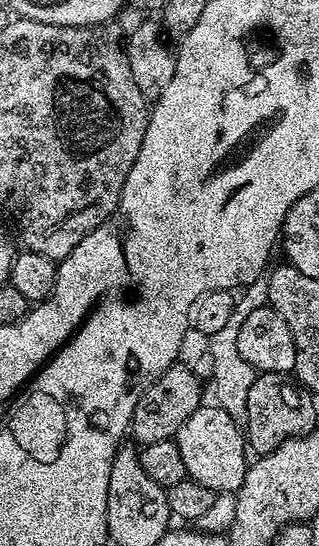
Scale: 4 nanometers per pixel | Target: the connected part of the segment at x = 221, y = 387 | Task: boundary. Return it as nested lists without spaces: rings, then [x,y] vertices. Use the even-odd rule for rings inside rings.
[[[266,278],[250,283],[240,292],[235,302],[234,311],[229,319],[229,324],[225,325],[225,329],[218,330],[216,334],[209,337],[209,343],[211,343],[212,349],[216,351],[211,361],[214,404],[224,409],[225,413],[229,414],[229,417],[232,418],[233,423],[242,431],[245,431],[248,427],[248,395],[257,372],[255,367],[249,365],[237,351],[237,333],[240,331],[241,321],[245,317],[249,317],[249,314],[253,313],[254,309],[266,306],[268,304],[267,299],[268,283]]]

